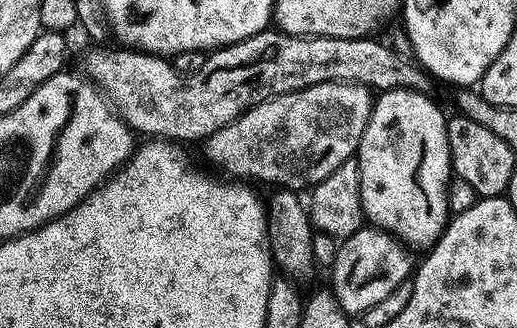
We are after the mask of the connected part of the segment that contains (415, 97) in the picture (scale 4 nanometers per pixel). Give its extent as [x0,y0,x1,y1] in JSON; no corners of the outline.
[354,89,453,247]

